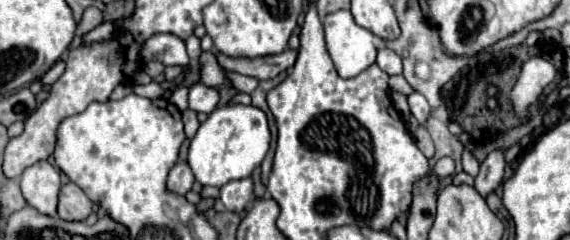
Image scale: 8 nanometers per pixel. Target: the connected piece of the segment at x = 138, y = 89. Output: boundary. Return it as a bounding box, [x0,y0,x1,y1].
[133,81,163,99]

